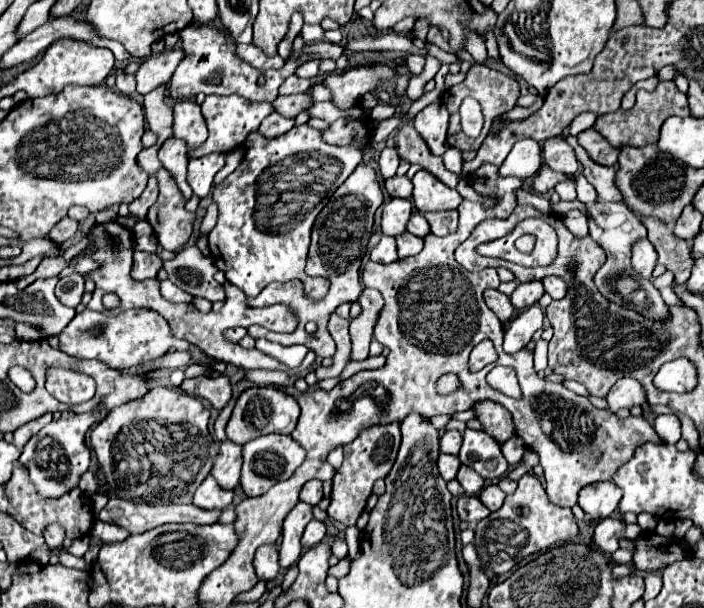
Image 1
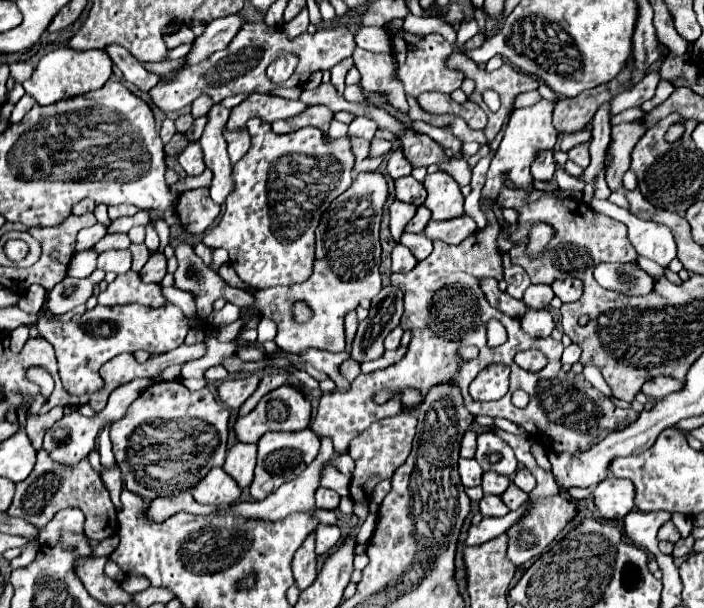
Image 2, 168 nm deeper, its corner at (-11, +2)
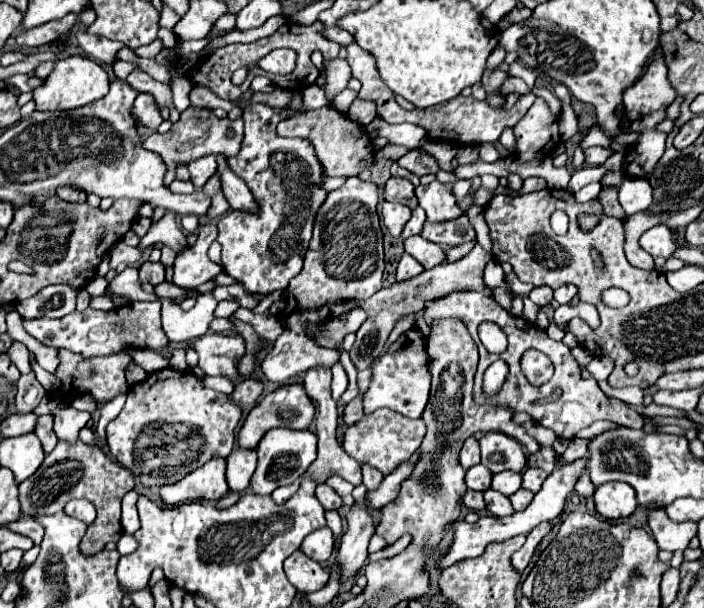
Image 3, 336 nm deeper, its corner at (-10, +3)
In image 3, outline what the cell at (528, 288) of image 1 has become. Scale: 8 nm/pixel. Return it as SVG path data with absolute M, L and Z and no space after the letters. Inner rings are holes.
M534 287L528 297L530 297L536 305L546 307L546 305L550 305L550 301L552 301L552 289L550 289L550 287Z

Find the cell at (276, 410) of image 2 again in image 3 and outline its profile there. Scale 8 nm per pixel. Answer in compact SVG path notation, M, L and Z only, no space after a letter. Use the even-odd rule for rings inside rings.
M292 381L292 385L284 385L278 387L276 391L268 393L246 417L240 433L238 433L238 443L240 447L246 449L256 449L260 439L264 437L266 431L274 429L274 427L288 427L288 429L308 429L308 425L314 419L314 403L310 401L310 397L306 395L306 389L302 387L302 383Z

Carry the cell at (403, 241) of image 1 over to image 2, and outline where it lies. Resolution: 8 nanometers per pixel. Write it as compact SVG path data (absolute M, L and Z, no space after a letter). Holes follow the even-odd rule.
M405 232L399 242L403 246L407 246L417 260L427 258L431 254L431 246L433 246L433 242L425 234L411 234L411 232Z

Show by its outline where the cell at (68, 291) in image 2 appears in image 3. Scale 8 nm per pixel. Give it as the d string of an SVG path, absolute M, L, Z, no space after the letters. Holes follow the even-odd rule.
M50 285L16 305L16 311L26 319L46 317L60 319L76 309L76 289L70 285Z

